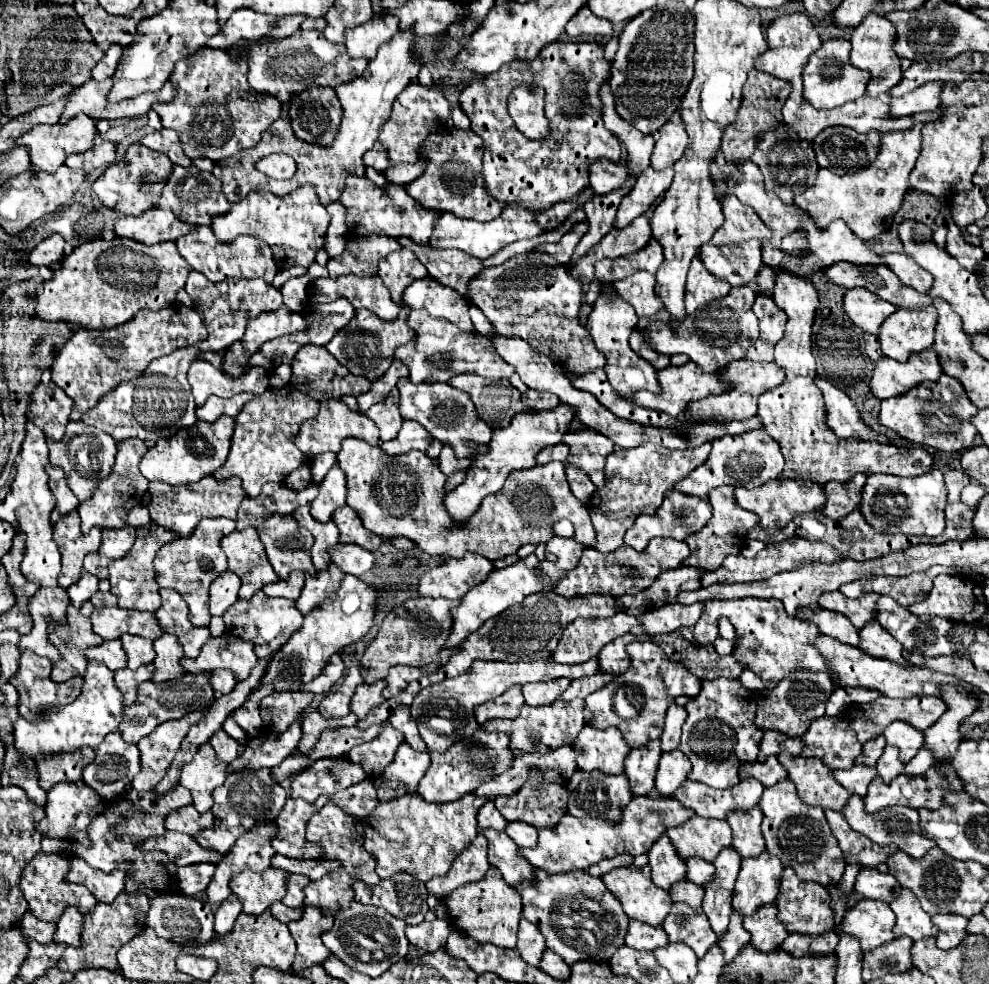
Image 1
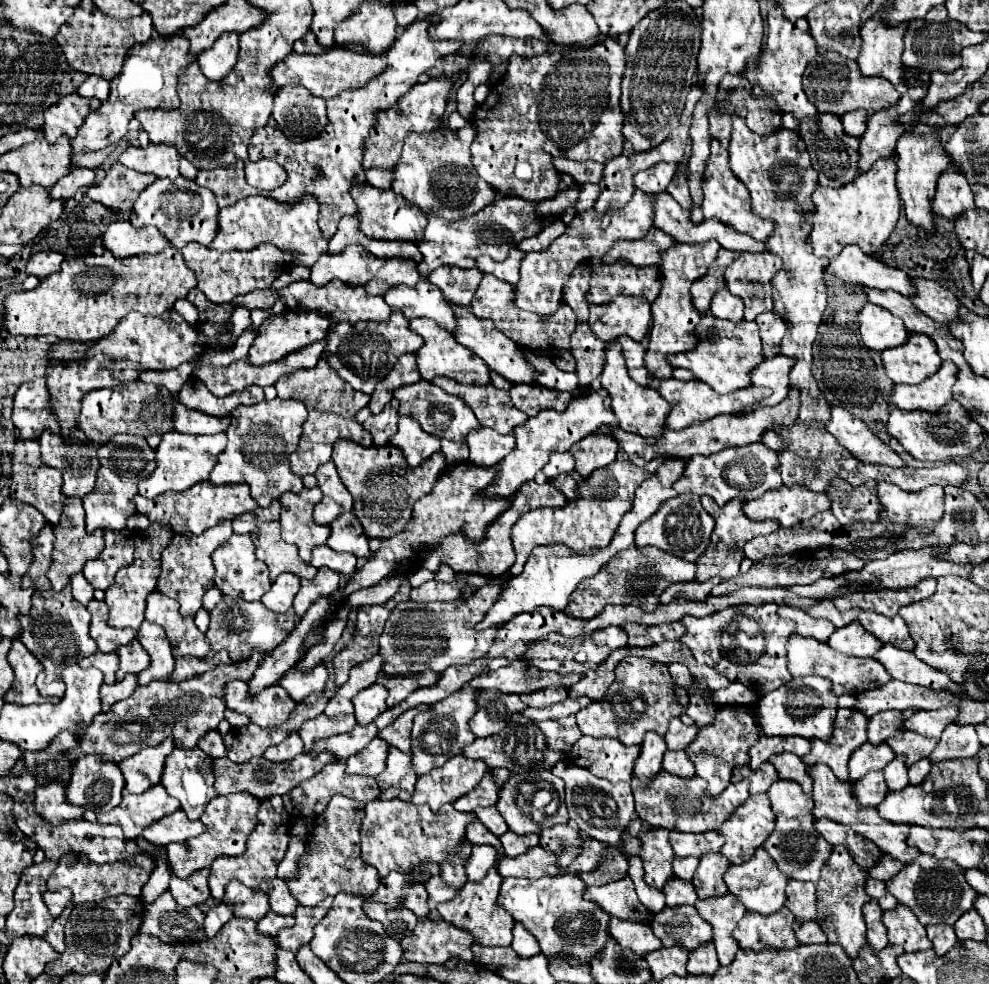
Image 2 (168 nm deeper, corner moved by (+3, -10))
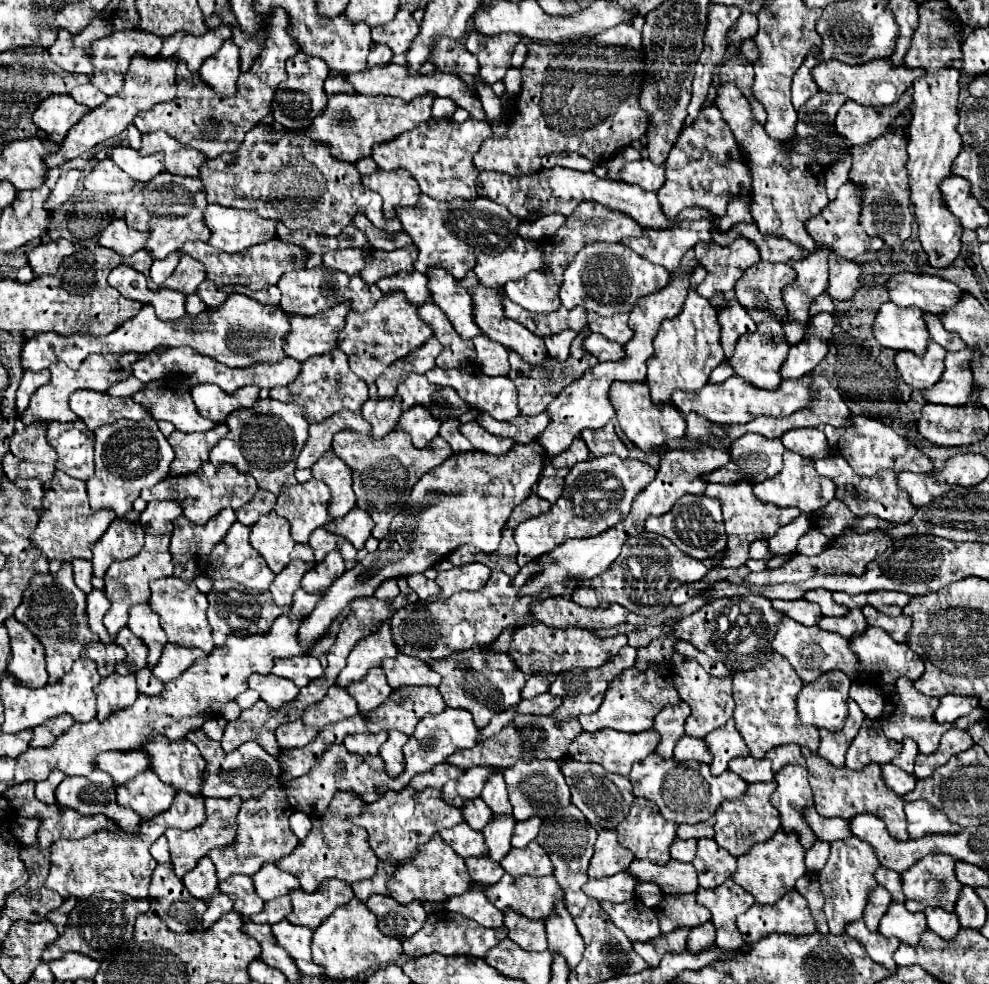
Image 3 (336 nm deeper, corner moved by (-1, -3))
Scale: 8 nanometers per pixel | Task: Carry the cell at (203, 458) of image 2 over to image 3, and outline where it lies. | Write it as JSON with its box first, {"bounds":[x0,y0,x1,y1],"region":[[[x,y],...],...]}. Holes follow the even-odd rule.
{"bounds":[169,424,229,476],"region":[[[219,424],[217,428],[201,434],[185,434],[175,430],[169,436],[169,444],[175,450],[175,460],[171,462],[169,476],[183,476],[197,472],[207,460],[211,448],[225,438],[229,432],[227,424]]]}

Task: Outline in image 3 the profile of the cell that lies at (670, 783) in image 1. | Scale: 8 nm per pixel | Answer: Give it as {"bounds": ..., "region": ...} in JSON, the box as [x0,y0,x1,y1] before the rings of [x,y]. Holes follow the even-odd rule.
{"bounds":[673,736,711,764],"region":[[[683,736],[675,744],[673,754],[681,762],[683,760],[697,760],[697,762],[711,764],[711,756],[709,756],[709,750],[705,748],[705,742],[703,740],[697,740],[697,738],[691,738],[691,736]]]}

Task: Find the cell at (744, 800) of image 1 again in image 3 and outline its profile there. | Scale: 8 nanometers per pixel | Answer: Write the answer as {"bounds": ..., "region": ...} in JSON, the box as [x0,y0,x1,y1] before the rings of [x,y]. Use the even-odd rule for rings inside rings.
{"bounds":[629,754,749,824],"region":[[[653,754],[633,764],[629,778],[633,784],[633,794],[637,798],[647,798],[655,802],[659,806],[661,816],[675,824],[699,824],[709,820],[723,802],[741,798],[749,786],[745,780],[741,780],[733,772],[711,776],[709,766],[703,762],[675,764],[675,758],[661,760],[659,756],[653,756]]]}

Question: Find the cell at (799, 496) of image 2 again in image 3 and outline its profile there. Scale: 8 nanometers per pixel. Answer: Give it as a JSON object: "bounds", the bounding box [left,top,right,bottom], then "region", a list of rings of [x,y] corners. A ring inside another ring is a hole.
{"bounds":[753,452,835,514],"region":[[[785,452],[783,462],[785,462],[783,470],[777,476],[773,476],[773,480],[765,480],[753,486],[753,492],[761,502],[775,504],[781,508],[791,506],[791,508],[799,508],[805,514],[811,514],[827,506],[835,498],[835,484],[829,478],[823,478],[817,474],[817,470],[813,468],[813,460],[803,458],[801,454],[795,454],[795,452]]]}

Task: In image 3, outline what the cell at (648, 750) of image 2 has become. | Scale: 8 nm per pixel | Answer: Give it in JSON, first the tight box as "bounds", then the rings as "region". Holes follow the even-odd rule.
{"bounds":[653,702,689,760],"region":[[[681,702],[681,704],[677,704],[677,706],[673,706],[673,708],[665,708],[663,712],[659,712],[657,716],[655,716],[655,724],[653,724],[653,728],[659,732],[659,736],[661,736],[661,740],[659,740],[659,744],[657,744],[657,748],[655,748],[655,752],[661,756],[661,758],[665,758],[665,760],[669,760],[669,758],[673,758],[673,746],[675,746],[675,742],[685,734],[683,732],[683,724],[685,724],[685,718],[689,716],[689,706],[685,704],[685,702]]]}

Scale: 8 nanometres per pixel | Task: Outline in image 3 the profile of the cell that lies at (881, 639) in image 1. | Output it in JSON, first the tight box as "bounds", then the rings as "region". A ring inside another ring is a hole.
{"bounds":[817,610,867,638],"region":[[[849,610],[845,616],[841,618],[831,618],[831,616],[823,616],[823,620],[819,620],[817,624],[821,630],[827,632],[837,632],[845,638],[853,638],[859,636],[861,632],[867,630],[867,620],[863,616],[861,610]]]}

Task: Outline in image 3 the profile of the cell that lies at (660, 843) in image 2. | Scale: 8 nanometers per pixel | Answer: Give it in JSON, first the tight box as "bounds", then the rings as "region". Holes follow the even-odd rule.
{"bounds":[617,798,677,866],"region":[[[635,798],[629,816],[625,816],[625,820],[621,824],[617,824],[617,838],[619,838],[621,846],[629,848],[635,854],[635,858],[639,858],[639,860],[651,860],[651,862],[663,866],[671,858],[669,856],[669,848],[671,848],[673,840],[677,838],[675,830],[677,830],[677,824],[675,822],[667,822],[657,812],[657,806],[653,802]]]}

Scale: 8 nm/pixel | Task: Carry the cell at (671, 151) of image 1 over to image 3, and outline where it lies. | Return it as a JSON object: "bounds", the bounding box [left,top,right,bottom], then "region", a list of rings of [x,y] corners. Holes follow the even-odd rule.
{"bounds":[621,158,665,190],"region":[[[648,158],[629,162],[621,170],[621,180],[645,190],[657,190],[665,182],[665,164],[653,164]]]}

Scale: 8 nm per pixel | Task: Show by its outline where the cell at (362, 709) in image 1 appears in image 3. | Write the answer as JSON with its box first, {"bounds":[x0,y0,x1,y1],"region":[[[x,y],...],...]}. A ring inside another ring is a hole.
{"bounds":[349,668,391,712],"region":[[[373,668],[357,684],[349,684],[349,694],[355,698],[361,712],[371,712],[379,708],[383,702],[387,702],[387,698],[391,696],[391,688],[381,668]]]}

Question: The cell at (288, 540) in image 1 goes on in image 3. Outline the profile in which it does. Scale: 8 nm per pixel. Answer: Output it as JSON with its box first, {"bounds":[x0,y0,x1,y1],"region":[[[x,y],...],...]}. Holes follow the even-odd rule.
{"bounds":[251,512,315,574],"region":[[[275,512],[263,514],[255,526],[251,526],[251,546],[265,558],[267,566],[279,574],[289,562],[293,560],[303,560],[303,562],[315,562],[313,550],[307,544],[297,544],[291,536],[289,536],[289,522],[281,516],[277,516]]]}

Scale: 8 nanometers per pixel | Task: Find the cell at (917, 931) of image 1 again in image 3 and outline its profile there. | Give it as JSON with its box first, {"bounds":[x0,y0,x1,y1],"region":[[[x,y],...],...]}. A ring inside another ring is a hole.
{"bounds":[879,902,927,946],"region":[[[891,902],[887,912],[879,922],[879,934],[895,936],[903,944],[917,946],[921,934],[927,930],[927,920],[923,912],[909,912],[903,904]]]}

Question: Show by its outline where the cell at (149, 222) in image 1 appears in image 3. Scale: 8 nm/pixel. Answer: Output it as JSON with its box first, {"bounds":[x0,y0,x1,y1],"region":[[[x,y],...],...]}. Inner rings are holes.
{"bounds":[99,218,147,256],"region":[[[123,218],[113,220],[99,236],[99,244],[105,248],[115,250],[121,256],[131,256],[137,250],[141,250],[147,242],[147,232],[139,232],[139,230],[131,230]]]}

